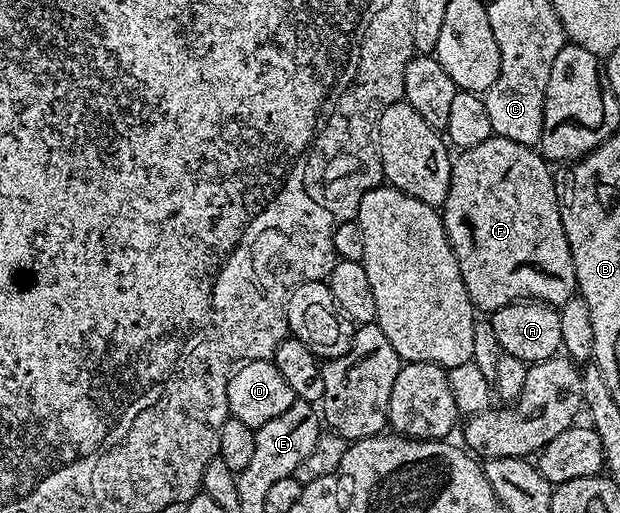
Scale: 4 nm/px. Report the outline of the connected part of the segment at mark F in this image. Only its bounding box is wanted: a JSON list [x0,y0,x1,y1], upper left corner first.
[443,136,578,312]

